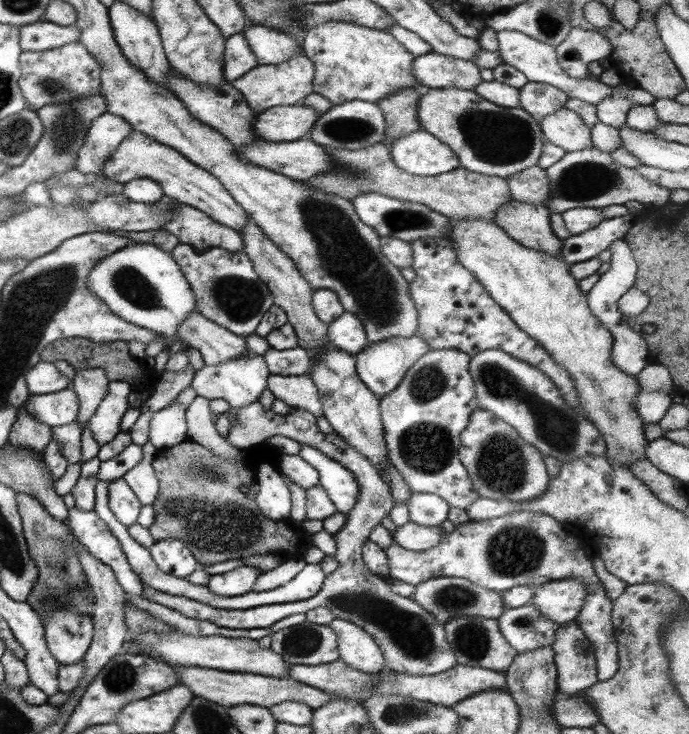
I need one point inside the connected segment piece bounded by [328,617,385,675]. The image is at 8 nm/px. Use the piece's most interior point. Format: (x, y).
(356, 649)

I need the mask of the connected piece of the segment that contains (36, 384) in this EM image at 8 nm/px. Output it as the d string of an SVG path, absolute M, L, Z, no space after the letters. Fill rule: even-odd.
M41 360L25 374L25 382L31 394L49 394L70 386L70 381L57 372L54 363Z

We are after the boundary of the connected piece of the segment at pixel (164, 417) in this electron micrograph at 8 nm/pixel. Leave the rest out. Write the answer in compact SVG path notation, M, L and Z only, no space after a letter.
M185 387L175 402L149 417L147 437L156 449L168 449L187 440L185 411L195 397L195 389Z

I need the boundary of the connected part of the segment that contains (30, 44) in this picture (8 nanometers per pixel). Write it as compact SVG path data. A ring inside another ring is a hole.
M37 21L19 27L19 48L22 51L46 51L79 40L80 32L73 24L57 26L47 21Z

